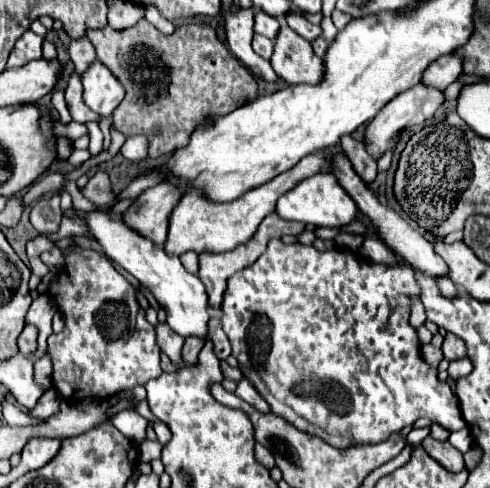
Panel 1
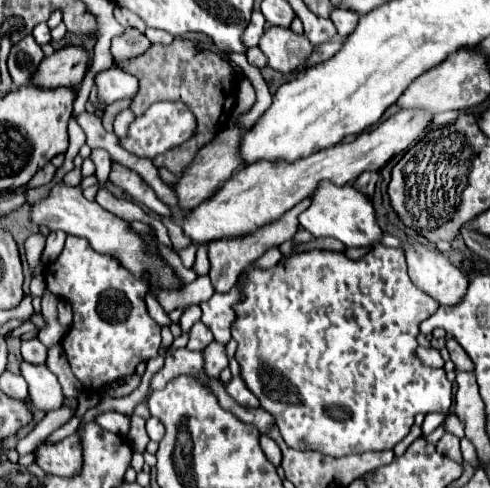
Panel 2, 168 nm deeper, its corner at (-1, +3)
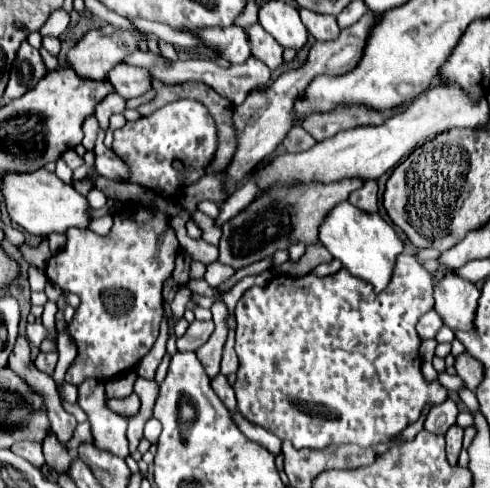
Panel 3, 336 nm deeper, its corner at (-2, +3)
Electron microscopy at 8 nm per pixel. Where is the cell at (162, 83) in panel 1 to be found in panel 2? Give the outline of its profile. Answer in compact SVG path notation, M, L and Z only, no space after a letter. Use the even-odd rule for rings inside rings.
M174 39L170 45L152 45L146 51L146 55L140 55L120 65L120 69L136 75L140 81L140 91L136 93L130 105L134 115L142 115L156 101L180 101L180 99L194 113L198 121L194 137L182 143L180 147L154 159L156 167L164 167L176 177L182 175L182 171L194 161L194 155L196 155L196 151L190 151L190 149L200 149L210 141L210 119L230 117L236 105L236 77L234 77L232 65L216 53L196 51L196 45L192 41Z

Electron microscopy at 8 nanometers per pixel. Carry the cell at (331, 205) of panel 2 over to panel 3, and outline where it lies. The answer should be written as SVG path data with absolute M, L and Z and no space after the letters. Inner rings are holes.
M341 201L327 213L323 223L319 225L319 241L327 247L327 251L335 259L343 263L345 269L373 283L375 291L383 291L387 287L391 279L395 255L403 251L401 239L397 237L393 227L381 219L379 213L359 211L355 205L347 201Z

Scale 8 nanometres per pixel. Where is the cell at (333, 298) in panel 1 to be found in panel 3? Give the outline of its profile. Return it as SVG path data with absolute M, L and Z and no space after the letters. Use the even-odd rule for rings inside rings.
M399 253L393 269L391 283L385 291L373 293L371 283L365 279L359 279L351 275L347 269L341 269L335 275L317 277L313 273L307 273L305 277L291 279L291 277L277 277L277 281L269 281L265 287L251 287L247 289L235 307L237 317L237 357L239 357L239 369L237 369L237 381L233 385L239 411L245 419L249 419L255 425L261 425L263 429L271 431L279 439L289 439L297 449L325 449L325 447L339 447L347 443L355 443L359 447L375 447L379 443L389 443L401 435L401 431L419 419L421 411L425 407L439 405L447 399L447 389L439 381L427 381L421 373L421 355L419 355L419 335L415 331L417 319L433 309L433 277L407 253Z

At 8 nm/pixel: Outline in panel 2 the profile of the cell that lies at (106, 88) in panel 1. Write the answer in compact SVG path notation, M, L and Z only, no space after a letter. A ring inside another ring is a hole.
M118 67L100 71L96 75L96 85L98 85L100 101L104 101L106 105L110 105L118 99L134 97L138 93L138 79Z

